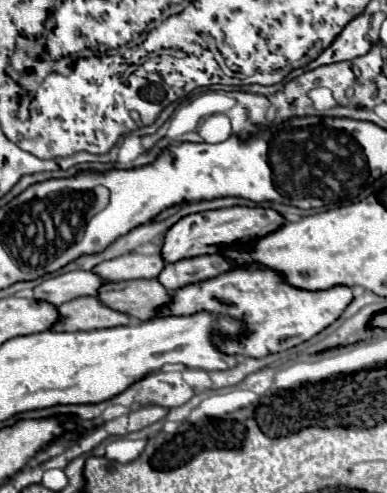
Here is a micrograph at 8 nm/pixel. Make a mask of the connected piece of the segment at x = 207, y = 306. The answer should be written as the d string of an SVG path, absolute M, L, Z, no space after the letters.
M237 268L229 270L229 274L221 274L217 278L197 282L193 286L183 286L181 290L175 290L173 294L173 306L165 310L167 314L195 314L201 310L207 310L211 314L223 314L237 318L245 322L249 334L223 340L215 338L217 346L225 354L235 354L235 356L251 356L251 358L263 358L273 352L283 352L287 348L293 348L297 344L307 342L309 338L317 336L323 328L333 324L343 310L351 304L353 292L347 286L335 286L331 290L303 290L287 284L285 276L277 270L265 268Z

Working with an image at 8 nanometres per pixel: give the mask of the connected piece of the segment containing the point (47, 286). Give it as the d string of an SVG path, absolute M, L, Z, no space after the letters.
M75 270L75 272L67 272L67 274L53 276L49 280L43 280L33 292L35 292L35 298L61 306L81 296L99 296L99 288L103 284L107 284L107 280L103 280L95 272Z

